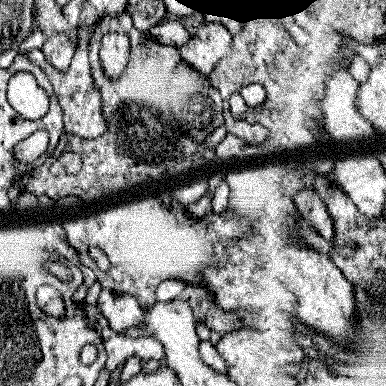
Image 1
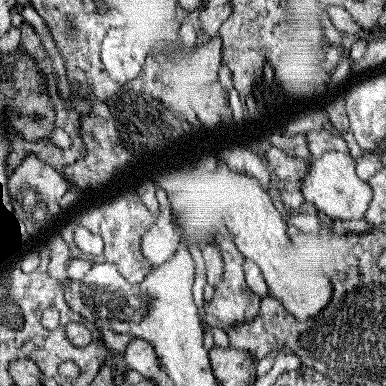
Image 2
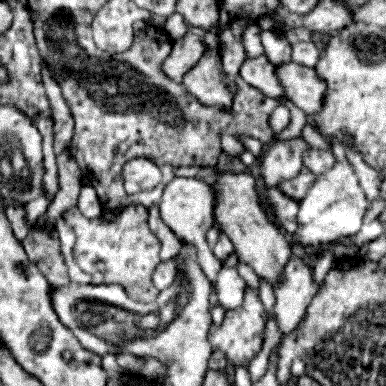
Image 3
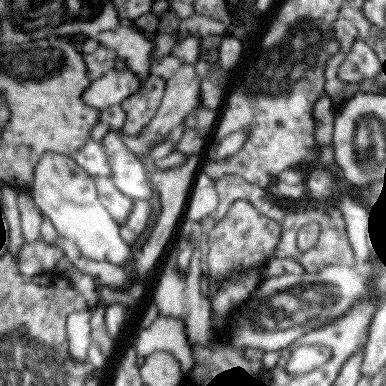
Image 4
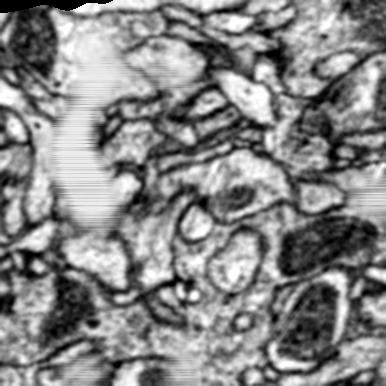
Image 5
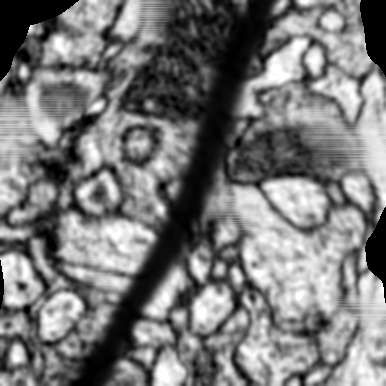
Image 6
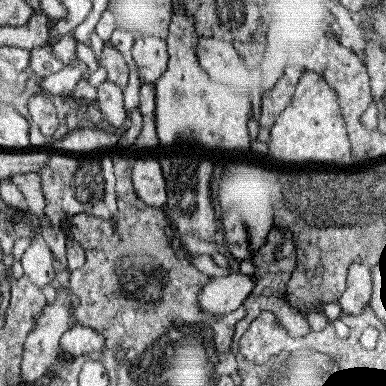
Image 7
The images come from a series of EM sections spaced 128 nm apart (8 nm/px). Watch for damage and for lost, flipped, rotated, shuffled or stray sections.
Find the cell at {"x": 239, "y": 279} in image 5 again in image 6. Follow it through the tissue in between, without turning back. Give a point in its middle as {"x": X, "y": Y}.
{"x": 138, "y": 142}

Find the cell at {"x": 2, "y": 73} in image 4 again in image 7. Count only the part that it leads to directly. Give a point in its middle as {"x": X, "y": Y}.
{"x": 308, "y": 136}

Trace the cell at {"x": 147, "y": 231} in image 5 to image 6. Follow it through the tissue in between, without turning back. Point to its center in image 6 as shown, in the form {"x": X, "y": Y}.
{"x": 126, "y": 248}

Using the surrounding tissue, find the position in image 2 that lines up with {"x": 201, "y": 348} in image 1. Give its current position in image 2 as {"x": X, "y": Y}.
{"x": 200, "y": 350}

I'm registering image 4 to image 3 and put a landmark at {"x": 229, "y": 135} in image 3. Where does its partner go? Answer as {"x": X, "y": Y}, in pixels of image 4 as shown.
{"x": 167, "y": 143}

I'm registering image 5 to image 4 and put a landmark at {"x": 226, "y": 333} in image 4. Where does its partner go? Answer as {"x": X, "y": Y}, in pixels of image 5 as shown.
{"x": 345, "y": 240}

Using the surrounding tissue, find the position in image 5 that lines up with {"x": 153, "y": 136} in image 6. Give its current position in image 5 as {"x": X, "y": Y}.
{"x": 240, "y": 253}

